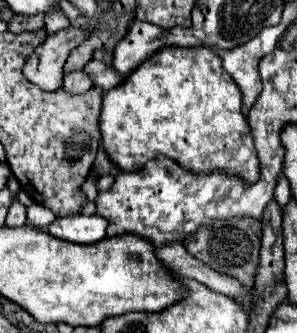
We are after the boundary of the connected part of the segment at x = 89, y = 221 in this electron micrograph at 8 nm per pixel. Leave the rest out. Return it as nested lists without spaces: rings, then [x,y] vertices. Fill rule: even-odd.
[[[68,216],[68,218],[56,218],[48,232],[60,240],[76,242],[76,244],[94,244],[98,240],[106,238],[108,220],[102,216]]]

